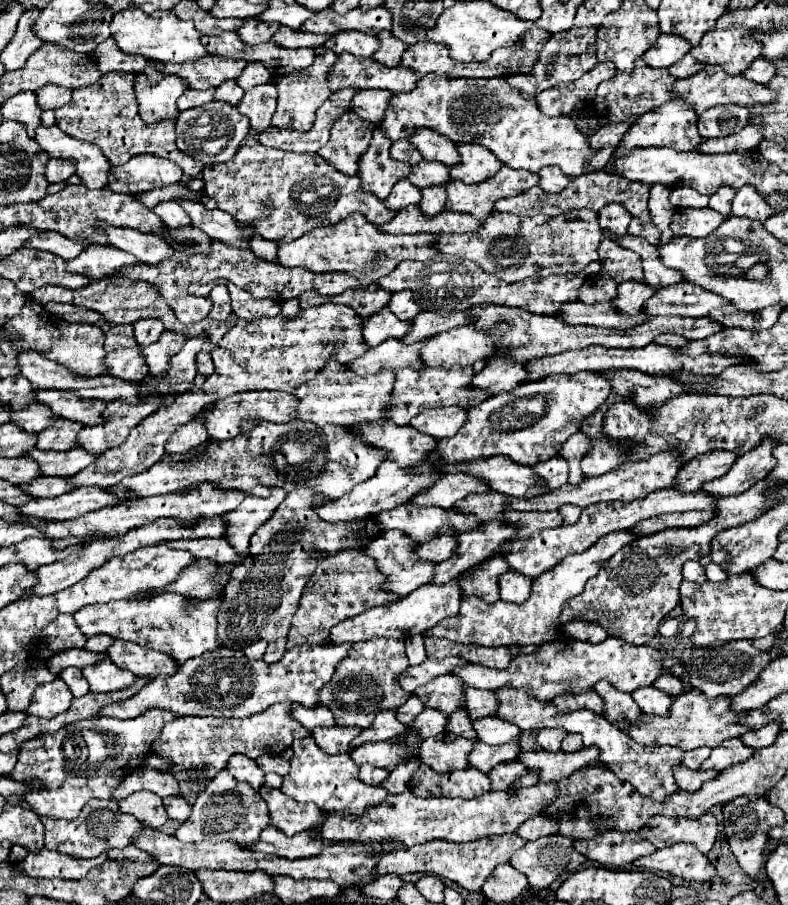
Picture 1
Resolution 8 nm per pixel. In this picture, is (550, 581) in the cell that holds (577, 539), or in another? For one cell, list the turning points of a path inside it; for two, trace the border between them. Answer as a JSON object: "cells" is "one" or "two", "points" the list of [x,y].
{"cells":"two","points":[[533,580],[542,575],[542,573],[553,569],[567,556],[586,552],[586,549],[593,547],[596,541],[601,540],[605,536]]}

